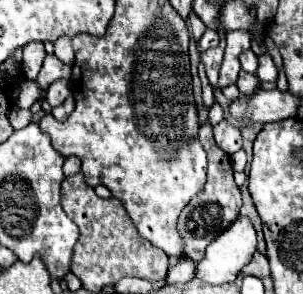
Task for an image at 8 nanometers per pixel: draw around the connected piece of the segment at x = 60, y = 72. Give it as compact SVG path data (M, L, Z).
M51 53L43 61L43 67L41 67L41 73L37 77L37 83L41 85L43 91L47 91L47 87L57 79L71 79L71 65L65 65L63 61L59 61L55 57L55 53Z

